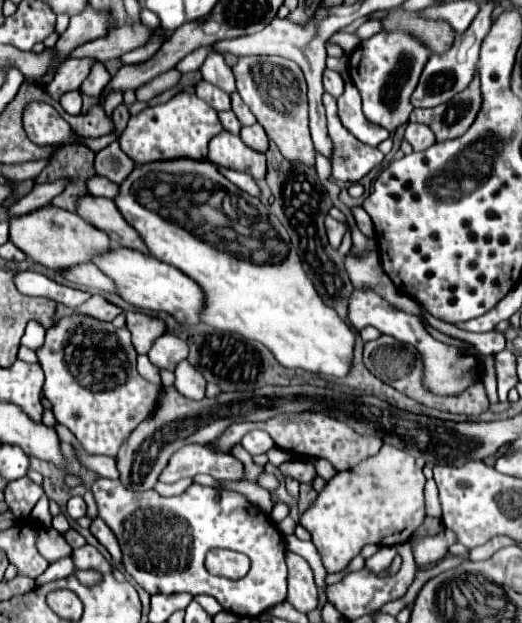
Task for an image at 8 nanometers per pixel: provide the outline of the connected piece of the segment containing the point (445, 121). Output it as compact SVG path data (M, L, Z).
M478 77L470 83L468 91L462 91L448 103L432 109L414 109L412 123L424 123L436 135L436 141L448 141L464 135L474 123L480 111L480 83Z

